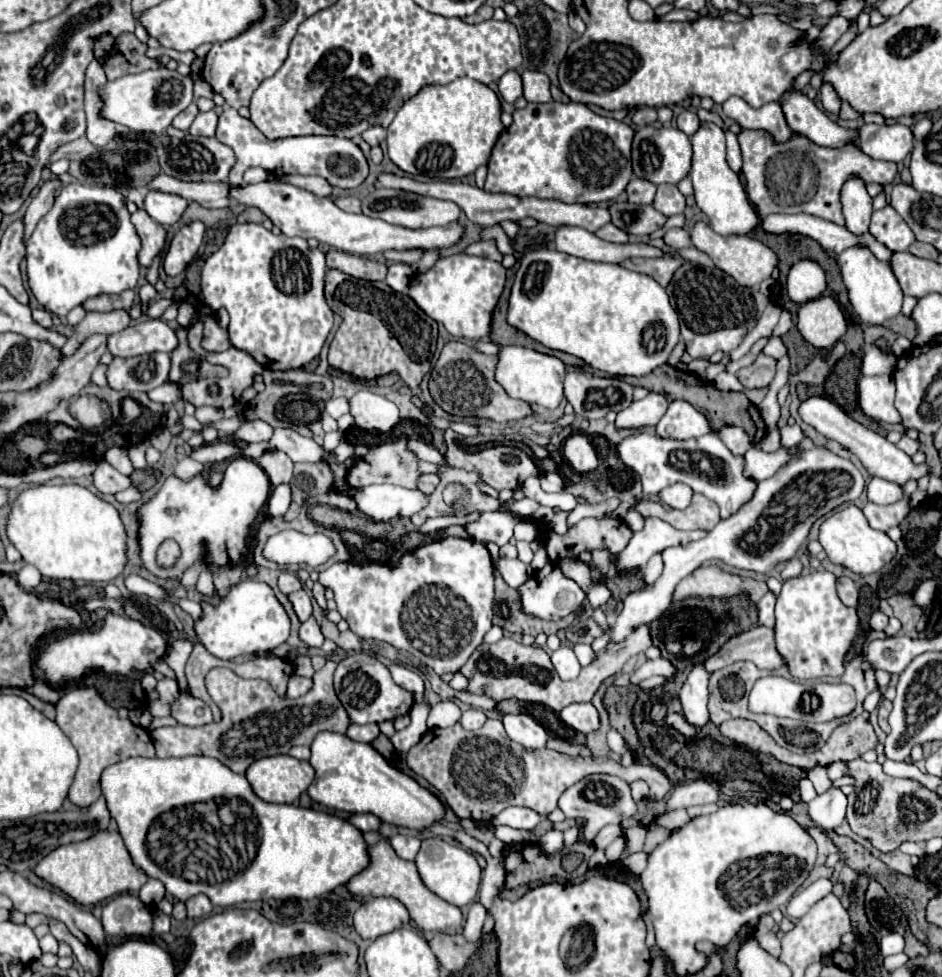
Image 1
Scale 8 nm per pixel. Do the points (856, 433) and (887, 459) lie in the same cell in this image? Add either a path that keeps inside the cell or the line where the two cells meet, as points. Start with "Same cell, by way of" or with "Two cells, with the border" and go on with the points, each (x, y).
Same cell, by way of (876, 453)

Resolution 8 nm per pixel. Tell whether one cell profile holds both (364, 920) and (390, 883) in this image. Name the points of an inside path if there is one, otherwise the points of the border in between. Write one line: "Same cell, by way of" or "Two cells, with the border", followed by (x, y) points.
Two cells, with the border (361, 900), (366, 900), (368, 897), (396, 898), (409, 911), (411, 924)

